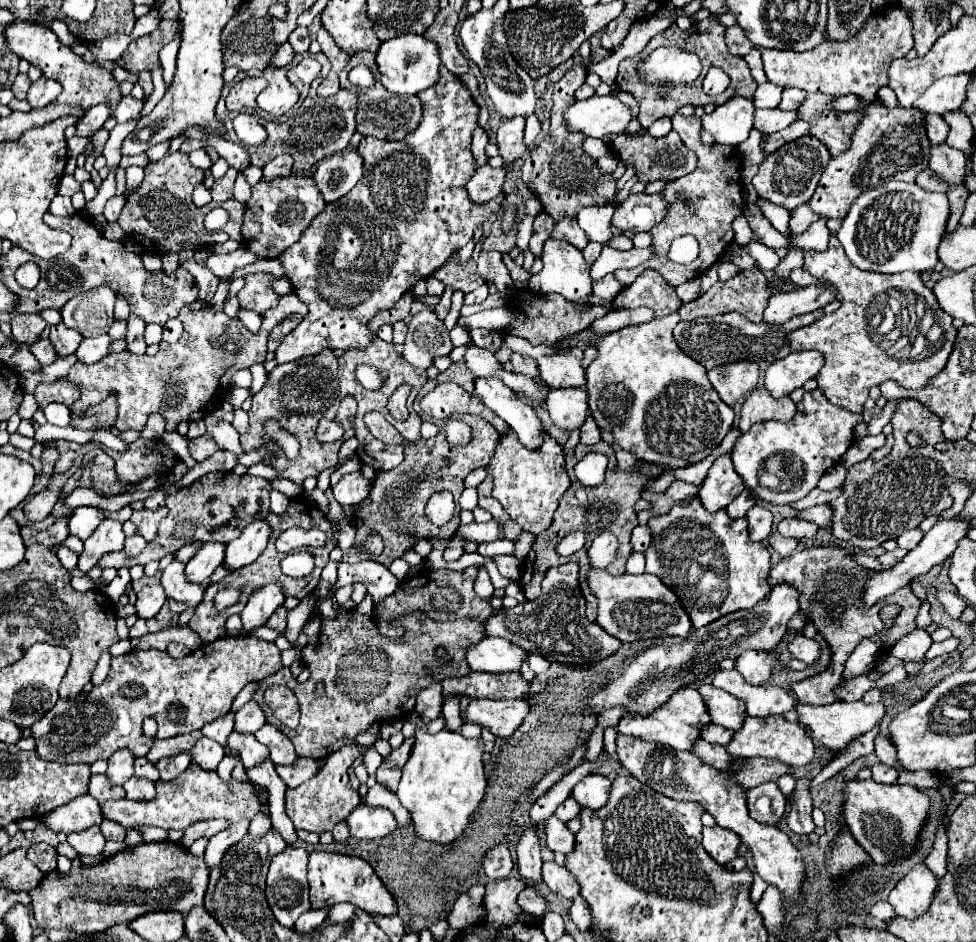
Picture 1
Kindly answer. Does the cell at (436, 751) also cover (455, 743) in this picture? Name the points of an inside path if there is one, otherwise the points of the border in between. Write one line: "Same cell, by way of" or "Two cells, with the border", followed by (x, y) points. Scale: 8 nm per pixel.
Same cell, by way of (445, 743)

